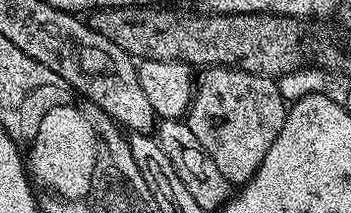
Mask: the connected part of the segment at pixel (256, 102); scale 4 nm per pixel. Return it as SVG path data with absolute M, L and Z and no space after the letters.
M207 66L199 72L194 87L192 106L186 116L186 122L190 125L194 137L198 137L200 147L206 149L210 157L214 157L214 165L218 165L219 172L232 185L249 183L262 165L270 145L274 145L278 133L282 133L284 118L288 116L288 107L282 93L278 93L276 79L270 75L246 73L237 67Z

